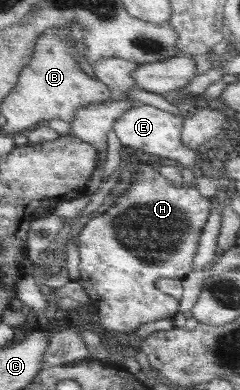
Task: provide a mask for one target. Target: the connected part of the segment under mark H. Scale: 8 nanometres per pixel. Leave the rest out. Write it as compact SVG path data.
M136 161L128 166L131 184L125 194L108 200L107 205L97 214L85 219L79 232L78 252L80 263L79 283L97 306L100 324L114 332L135 332L141 324L154 320L173 318L180 308L180 300L165 296L155 288L157 278L183 279L192 273L192 260L199 244L201 230L211 215L213 206L210 198L195 192L193 186L183 190L173 186L149 163Z

